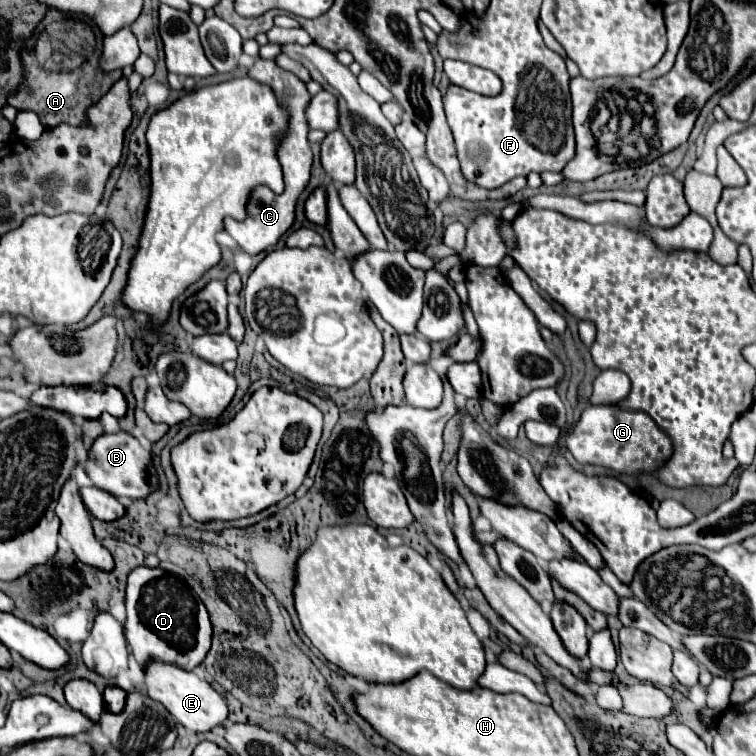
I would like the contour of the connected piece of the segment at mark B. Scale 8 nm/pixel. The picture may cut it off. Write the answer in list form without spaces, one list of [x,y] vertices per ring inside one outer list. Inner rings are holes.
[[[116,432],[116,434],[104,434],[96,438],[92,448],[88,450],[88,460],[86,460],[86,474],[92,480],[92,486],[104,488],[106,492],[114,494],[116,498],[144,498],[152,492],[152,488],[146,482],[146,468],[150,462],[150,450],[146,450],[136,438],[132,438],[126,432]]]

